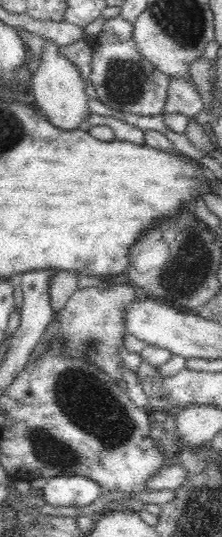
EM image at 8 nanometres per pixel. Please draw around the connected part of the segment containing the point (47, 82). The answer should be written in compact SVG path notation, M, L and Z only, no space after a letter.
M45 40L39 56L40 64L33 73L30 93L34 95L35 105L42 111L46 120L50 121L54 128L62 131L78 129L83 121L87 121L90 98L86 94L86 79L82 78L80 70L70 58L64 57L60 52L60 46L52 41Z

